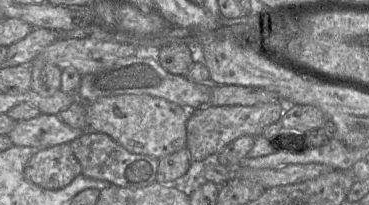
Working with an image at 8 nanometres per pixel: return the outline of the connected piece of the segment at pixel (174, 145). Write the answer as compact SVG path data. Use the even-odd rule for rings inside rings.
M124 94L101 97L86 105L90 130L110 136L131 153L153 156L158 159L186 147L186 123L190 111L176 103L148 94Z

